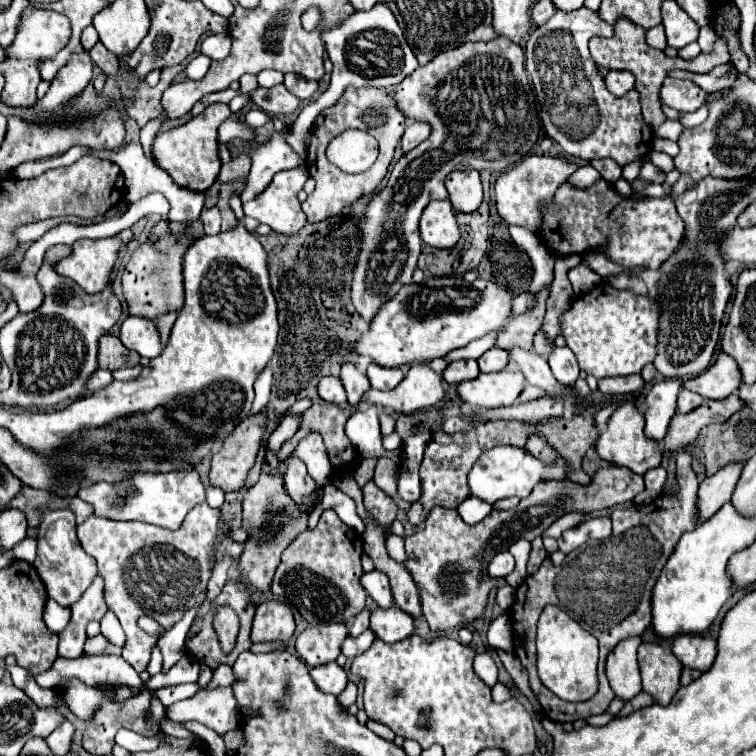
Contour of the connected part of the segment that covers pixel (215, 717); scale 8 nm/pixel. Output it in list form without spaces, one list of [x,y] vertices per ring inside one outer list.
[[[232,686],[202,689],[192,698],[176,702],[166,708],[166,714],[174,722],[196,720],[220,736],[238,728],[236,718],[236,698]]]

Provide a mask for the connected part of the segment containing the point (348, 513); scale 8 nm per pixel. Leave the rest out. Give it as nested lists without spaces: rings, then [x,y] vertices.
[[[332,483],[322,488],[323,498],[319,506],[315,508],[308,519],[308,529],[314,529],[319,521],[321,514],[325,510],[334,510],[338,514],[338,518],[348,524],[350,528],[354,528],[358,534],[364,532],[364,522],[356,516],[356,508],[354,501],[347,494],[343,493]]]

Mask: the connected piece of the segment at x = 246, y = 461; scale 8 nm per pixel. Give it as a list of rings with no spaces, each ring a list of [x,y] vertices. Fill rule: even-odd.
[[[266,412],[258,416],[248,416],[234,432],[224,440],[220,452],[212,458],[210,484],[222,488],[224,492],[236,492],[244,486],[248,470],[254,466],[260,440],[266,432],[264,428]]]

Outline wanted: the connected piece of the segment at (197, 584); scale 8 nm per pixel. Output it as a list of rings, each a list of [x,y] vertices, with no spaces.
[[[198,504],[176,532],[146,522],[116,522],[98,516],[90,516],[78,526],[78,538],[96,560],[98,572],[106,582],[106,604],[126,632],[128,640],[122,648],[122,658],[136,672],[146,670],[152,646],[158,642],[156,636],[148,636],[136,626],[138,616],[146,614],[168,630],[194,606],[196,596],[206,588],[212,574],[208,560],[218,534],[218,514],[220,510]]]

